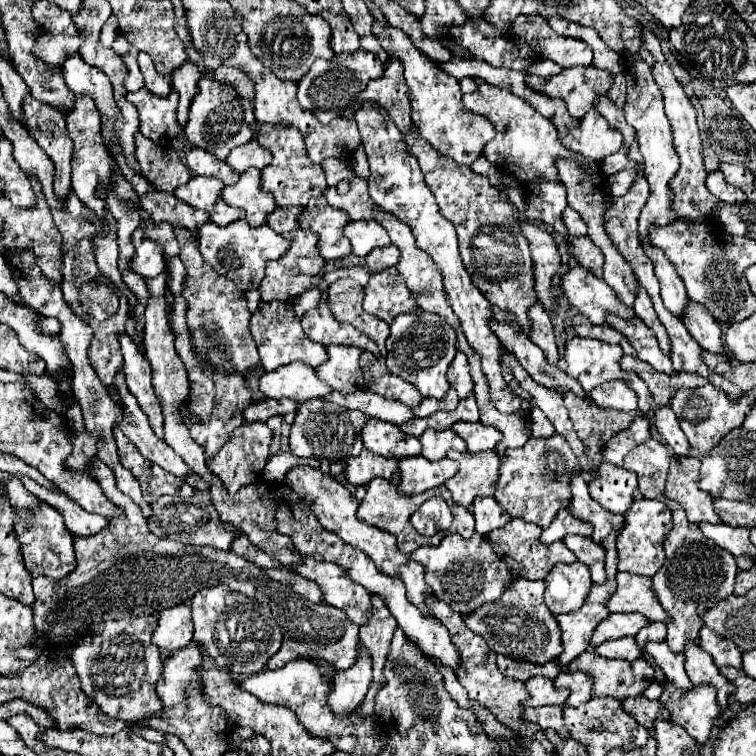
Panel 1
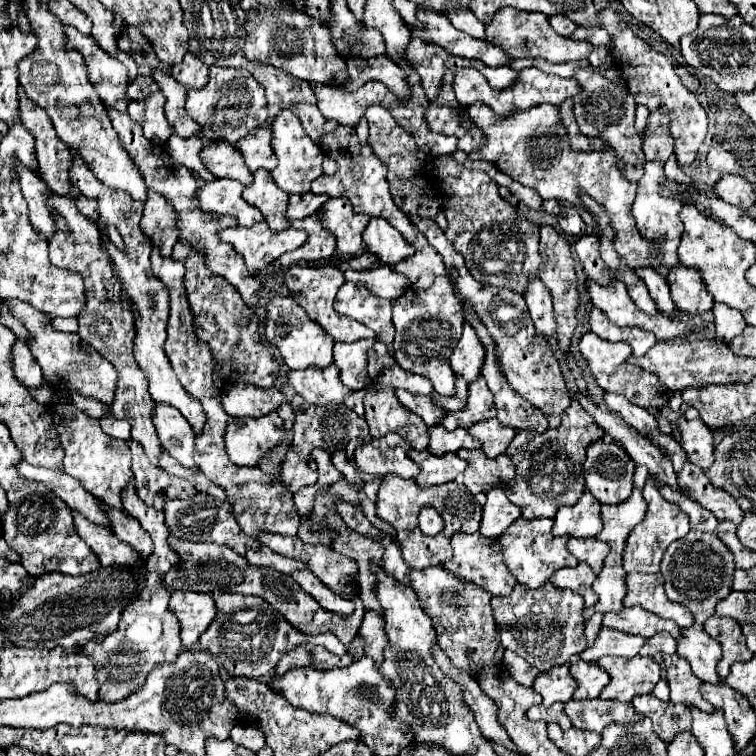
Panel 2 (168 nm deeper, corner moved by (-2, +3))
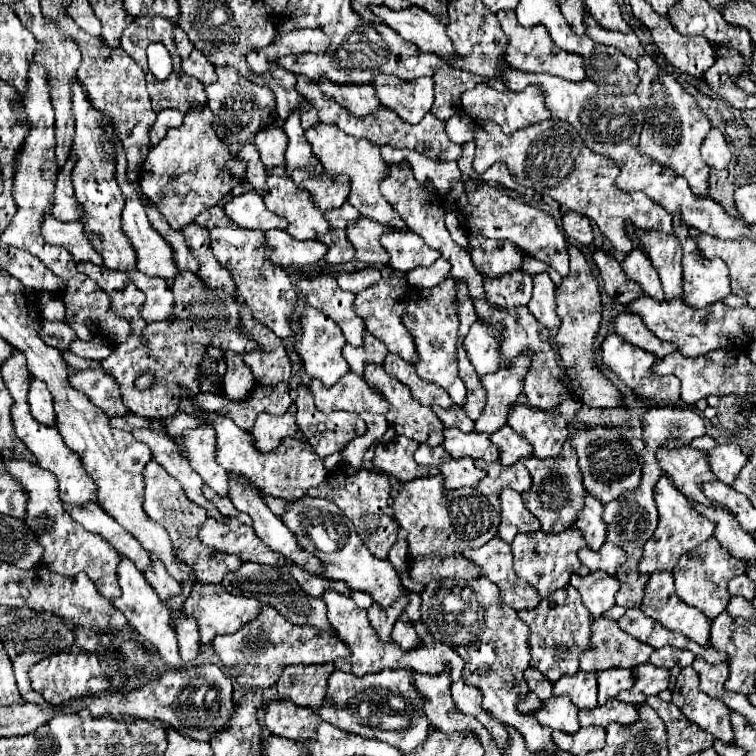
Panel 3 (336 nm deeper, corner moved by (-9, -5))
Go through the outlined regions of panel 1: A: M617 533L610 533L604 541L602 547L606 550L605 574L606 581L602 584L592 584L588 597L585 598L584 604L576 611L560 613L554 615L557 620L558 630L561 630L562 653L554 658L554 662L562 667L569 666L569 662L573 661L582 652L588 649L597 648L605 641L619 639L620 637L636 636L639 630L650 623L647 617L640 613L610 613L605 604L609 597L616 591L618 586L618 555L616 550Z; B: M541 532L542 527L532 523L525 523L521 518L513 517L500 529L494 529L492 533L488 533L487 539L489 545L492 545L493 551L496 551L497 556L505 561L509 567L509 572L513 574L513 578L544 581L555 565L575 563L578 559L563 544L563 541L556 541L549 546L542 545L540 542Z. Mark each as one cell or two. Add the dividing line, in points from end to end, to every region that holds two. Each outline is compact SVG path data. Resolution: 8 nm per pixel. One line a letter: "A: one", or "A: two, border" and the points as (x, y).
A: two, border (610, 614), (602, 619), (594, 628), (589, 641), (590, 648)
B: one

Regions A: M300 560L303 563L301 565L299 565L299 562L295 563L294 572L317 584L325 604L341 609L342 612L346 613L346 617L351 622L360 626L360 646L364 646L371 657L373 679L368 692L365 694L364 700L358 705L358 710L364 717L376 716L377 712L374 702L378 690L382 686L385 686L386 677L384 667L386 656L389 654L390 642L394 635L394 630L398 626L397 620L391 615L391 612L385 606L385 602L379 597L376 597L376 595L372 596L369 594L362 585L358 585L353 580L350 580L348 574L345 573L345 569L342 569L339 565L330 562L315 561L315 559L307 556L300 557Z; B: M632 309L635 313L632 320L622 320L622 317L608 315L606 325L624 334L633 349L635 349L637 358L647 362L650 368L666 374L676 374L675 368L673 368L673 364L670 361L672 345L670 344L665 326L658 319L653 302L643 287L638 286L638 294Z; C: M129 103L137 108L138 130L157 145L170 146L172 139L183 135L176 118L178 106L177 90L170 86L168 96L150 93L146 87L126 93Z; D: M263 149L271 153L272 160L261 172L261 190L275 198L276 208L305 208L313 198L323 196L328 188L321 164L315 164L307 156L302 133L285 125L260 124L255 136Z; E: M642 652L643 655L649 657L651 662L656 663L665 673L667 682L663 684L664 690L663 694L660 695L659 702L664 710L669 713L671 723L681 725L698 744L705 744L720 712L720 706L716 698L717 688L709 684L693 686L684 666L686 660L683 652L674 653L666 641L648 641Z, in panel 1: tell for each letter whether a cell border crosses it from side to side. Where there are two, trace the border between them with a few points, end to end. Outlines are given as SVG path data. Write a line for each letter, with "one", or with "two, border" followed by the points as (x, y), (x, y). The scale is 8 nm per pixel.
A: two, border (372, 596), (370, 598), (371, 615), (368, 621), (360, 626)
B: two, border (635, 316), (650, 330), (656, 338), (659, 347), (669, 357)
C: one
D: one
E: two, border (666, 682), (671, 682), (680, 688), (686, 689), (692, 686)

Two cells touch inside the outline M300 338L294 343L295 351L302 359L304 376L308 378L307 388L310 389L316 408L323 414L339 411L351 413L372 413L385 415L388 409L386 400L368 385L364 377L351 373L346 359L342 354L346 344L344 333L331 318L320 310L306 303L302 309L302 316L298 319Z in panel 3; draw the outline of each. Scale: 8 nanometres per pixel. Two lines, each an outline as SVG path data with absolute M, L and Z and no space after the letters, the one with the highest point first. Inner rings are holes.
M306 303L302 309L302 316L298 319L300 326L300 338L294 343L295 351L302 359L304 376L311 379L318 379L323 386L332 386L340 378L350 372L346 359L342 354L343 346L346 344L344 333L331 318L325 316L320 310Z
M346 373L336 384L323 386L318 379L307 382L316 408L323 414L339 411L351 413L372 413L385 415L388 409L386 400L368 385L364 377Z

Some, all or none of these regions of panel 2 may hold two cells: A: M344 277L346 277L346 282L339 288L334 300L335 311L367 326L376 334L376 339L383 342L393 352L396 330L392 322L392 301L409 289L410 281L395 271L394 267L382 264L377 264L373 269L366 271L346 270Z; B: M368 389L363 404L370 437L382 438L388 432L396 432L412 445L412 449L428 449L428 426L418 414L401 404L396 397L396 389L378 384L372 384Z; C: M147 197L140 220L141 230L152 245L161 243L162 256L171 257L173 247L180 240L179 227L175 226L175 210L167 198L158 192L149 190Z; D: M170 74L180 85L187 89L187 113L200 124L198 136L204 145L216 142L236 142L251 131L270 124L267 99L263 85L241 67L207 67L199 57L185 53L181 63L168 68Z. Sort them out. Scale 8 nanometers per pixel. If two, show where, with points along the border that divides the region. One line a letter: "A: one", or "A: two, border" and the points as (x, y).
A: two, border (346, 281), (363, 282), (374, 293), (391, 301)
B: one
C: one
D: two, border (209, 67), (206, 83), (201, 88), (188, 90)

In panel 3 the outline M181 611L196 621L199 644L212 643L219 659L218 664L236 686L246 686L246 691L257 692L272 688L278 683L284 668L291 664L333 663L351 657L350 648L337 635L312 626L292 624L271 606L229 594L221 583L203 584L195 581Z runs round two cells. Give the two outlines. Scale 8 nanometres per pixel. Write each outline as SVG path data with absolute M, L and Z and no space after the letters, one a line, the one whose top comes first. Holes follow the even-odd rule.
M195 581L188 599L181 606L181 611L188 618L196 621L199 633L199 644L210 644L218 635L234 633L245 626L259 614L263 604L254 599L234 596L224 589L221 583L206 583Z
M263 605L259 614L234 633L218 635L212 640L220 666L234 684L246 686L246 691L263 691L278 683L284 668L291 664L324 664L338 659L350 659L351 650L337 635L321 631L312 626L288 622L275 608Z

